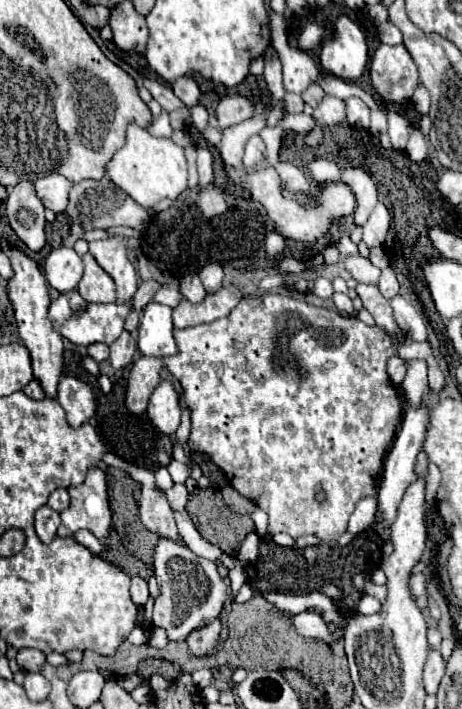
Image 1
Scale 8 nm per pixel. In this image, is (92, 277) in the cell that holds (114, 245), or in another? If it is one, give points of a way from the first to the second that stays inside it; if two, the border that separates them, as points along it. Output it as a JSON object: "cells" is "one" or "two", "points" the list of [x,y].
{"cells":"two","points":[[89,253],[95,258],[97,264],[113,279],[116,286],[116,301]]}

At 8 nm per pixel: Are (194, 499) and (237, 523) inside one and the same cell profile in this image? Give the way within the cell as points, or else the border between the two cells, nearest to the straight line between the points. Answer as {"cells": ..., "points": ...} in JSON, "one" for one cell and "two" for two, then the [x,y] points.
{"cells":"one","points":[[213,522]]}

